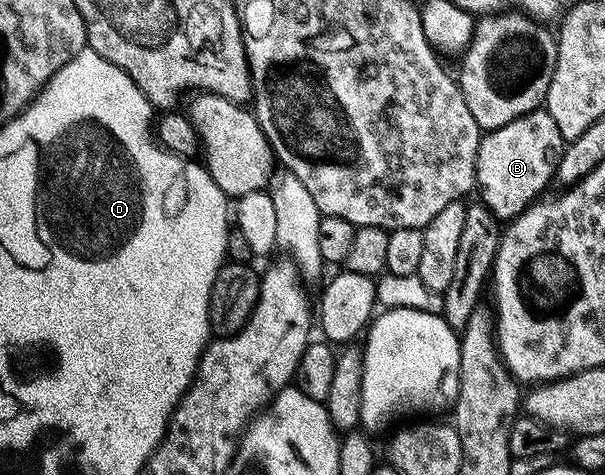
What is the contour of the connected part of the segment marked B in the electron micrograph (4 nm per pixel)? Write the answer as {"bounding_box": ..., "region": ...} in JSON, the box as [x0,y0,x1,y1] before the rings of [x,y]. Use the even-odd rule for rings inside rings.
{"bounding_box":[475,107,565,222],"region":[[[544,107],[506,123],[506,127],[493,129],[481,136],[475,188],[478,193],[480,189],[479,200],[495,215],[497,221],[511,222],[545,192],[543,189],[548,184],[553,184],[565,144],[558,126]]]}

